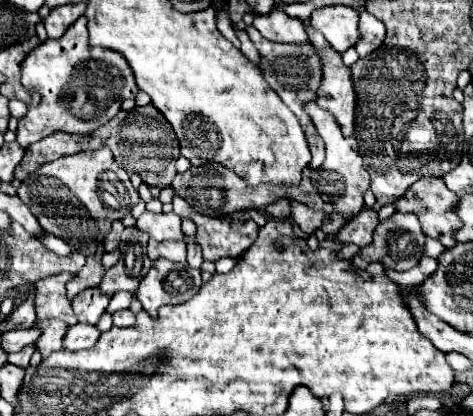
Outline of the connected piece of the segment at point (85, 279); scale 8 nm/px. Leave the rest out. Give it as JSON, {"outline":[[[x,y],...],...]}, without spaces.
{"outline":[[[87,256],[87,264],[83,266],[83,270],[77,274],[75,280],[69,282],[67,286],[67,294],[69,294],[69,300],[73,300],[75,294],[79,294],[81,290],[87,290],[87,288],[97,288],[101,278],[105,274],[105,268],[103,268],[103,262],[99,256]]]}

